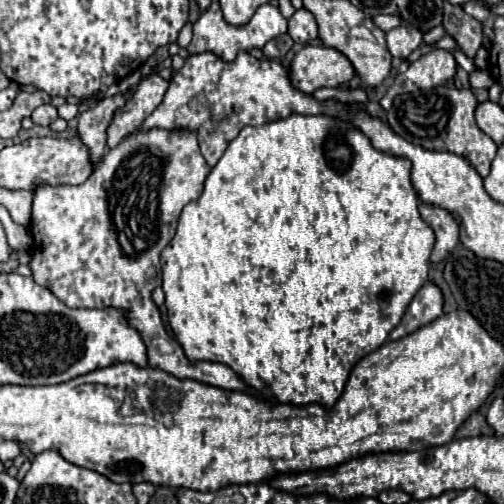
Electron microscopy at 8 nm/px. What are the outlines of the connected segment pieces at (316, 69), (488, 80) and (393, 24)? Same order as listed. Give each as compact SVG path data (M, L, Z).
M305 46L289 64L289 80L303 94L313 94L317 88L337 88L355 74L351 62L333 48Z
M477 70L469 76L469 82L473 88L489 88L493 84L493 78L491 78L491 74L483 74L481 70Z
M385 14L373 16L373 22L375 22L383 32L389 32L389 30L393 30L393 28L397 28L397 26L403 24L401 18L397 18L397 16L385 16Z

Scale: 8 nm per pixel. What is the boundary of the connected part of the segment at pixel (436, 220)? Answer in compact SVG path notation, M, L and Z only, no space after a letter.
M419 204L419 214L421 214L423 222L427 222L431 226L431 230L435 232L435 246L431 252L431 262L445 260L445 256L459 244L457 222L453 220L453 216L447 210L425 206L425 204Z

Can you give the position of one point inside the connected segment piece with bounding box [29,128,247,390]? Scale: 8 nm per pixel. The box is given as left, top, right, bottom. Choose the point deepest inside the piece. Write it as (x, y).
(98, 244)

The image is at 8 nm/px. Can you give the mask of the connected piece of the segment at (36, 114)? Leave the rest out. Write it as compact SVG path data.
M43 104L37 110L33 110L33 114L31 114L33 124L39 124L39 126L49 126L57 118L59 118L57 116L57 108L51 106L51 104Z

